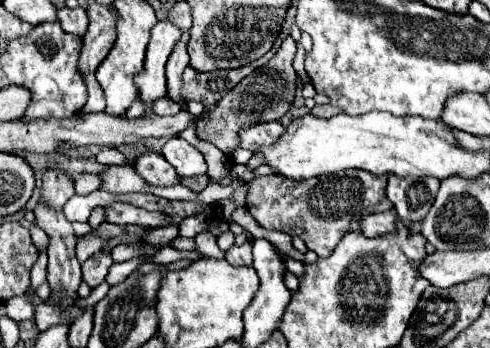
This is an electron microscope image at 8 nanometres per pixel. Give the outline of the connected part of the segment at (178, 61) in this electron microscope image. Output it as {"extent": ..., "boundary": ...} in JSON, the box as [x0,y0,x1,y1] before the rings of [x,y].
{"extent":[166,32,190,102],"boundary":[[[182,32],[182,38],[174,46],[174,50],[168,58],[168,64],[166,64],[166,80],[168,80],[168,88],[170,88],[170,98],[178,100],[178,102],[182,102],[182,98],[180,98],[180,86],[182,86],[180,76],[182,76],[184,68],[188,66],[188,52],[186,52],[188,38],[190,38],[190,34]]]}

